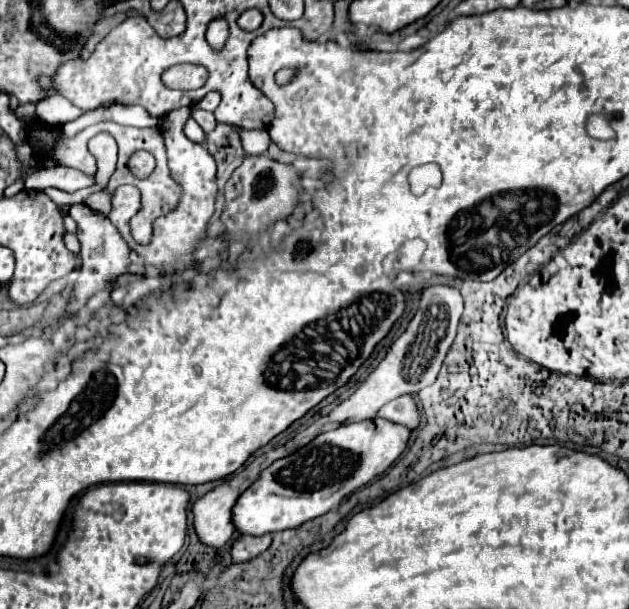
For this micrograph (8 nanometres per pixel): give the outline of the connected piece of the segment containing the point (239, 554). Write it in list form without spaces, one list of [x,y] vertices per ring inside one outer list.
[[[241,535],[241,537],[237,537],[237,541],[233,541],[233,545],[231,545],[233,563],[243,563],[243,561],[257,557],[259,553],[263,553],[269,547],[269,543],[271,543],[271,535],[261,535],[261,537]]]

